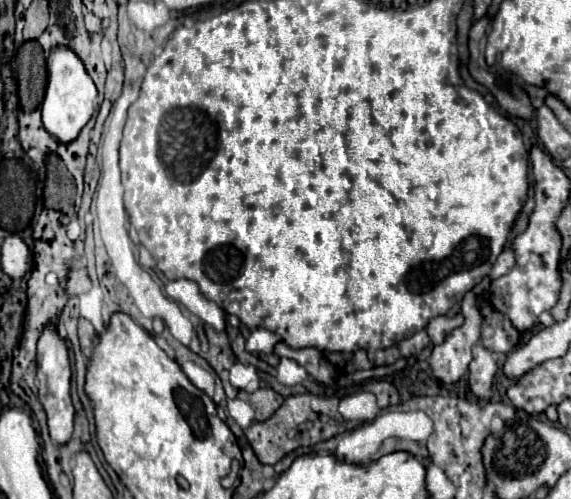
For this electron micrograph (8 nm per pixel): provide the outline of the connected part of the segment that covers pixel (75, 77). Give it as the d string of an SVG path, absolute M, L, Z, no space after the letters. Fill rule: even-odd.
M54 46L48 56L48 88L42 102L44 128L60 142L70 142L88 124L98 100L98 88L90 78L80 56L68 46Z

